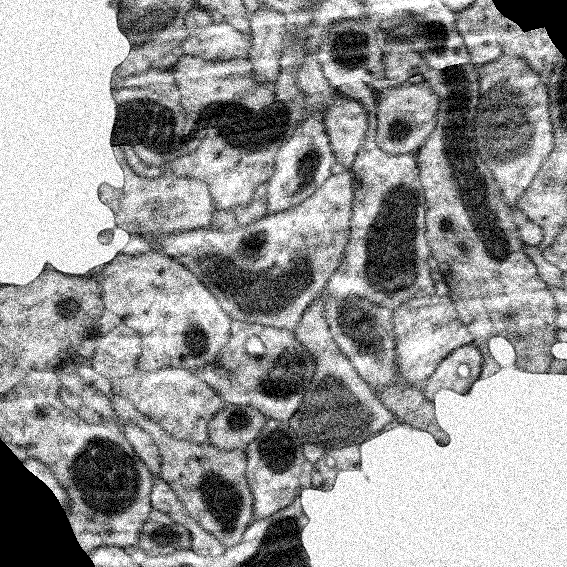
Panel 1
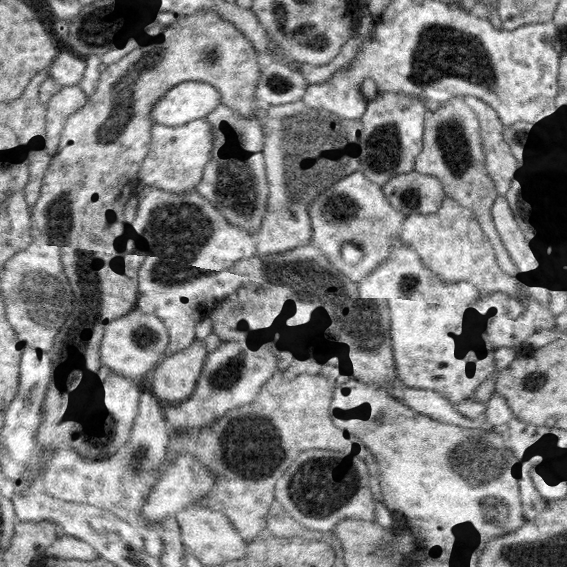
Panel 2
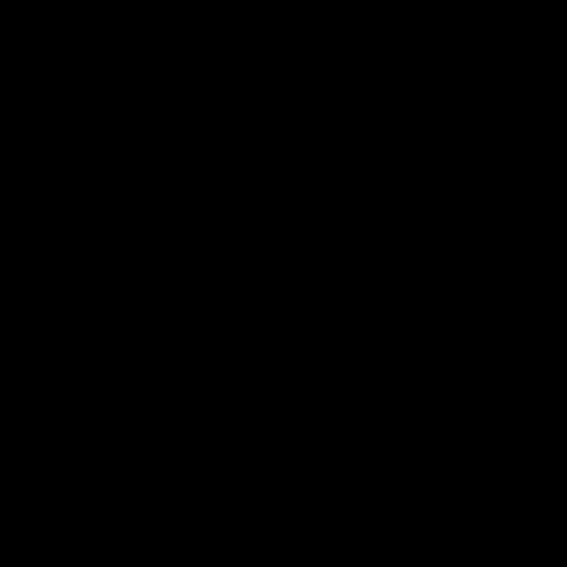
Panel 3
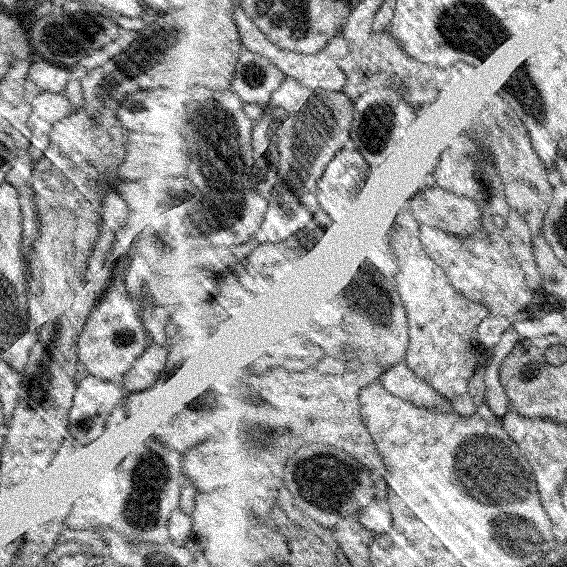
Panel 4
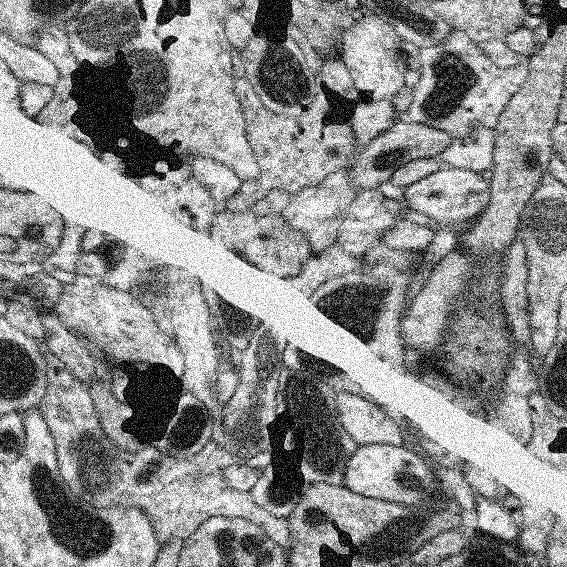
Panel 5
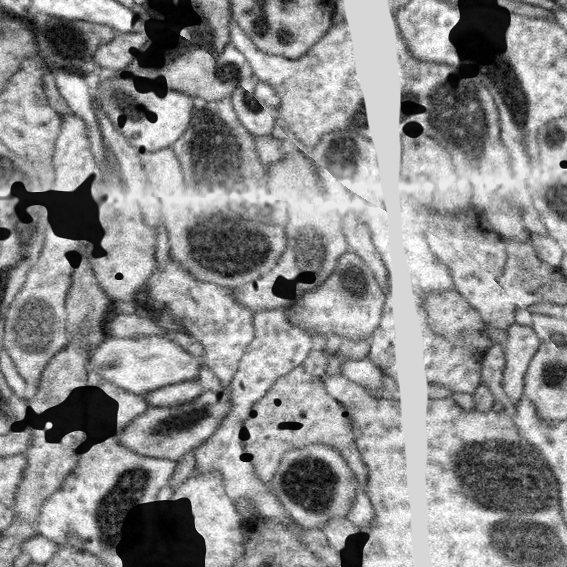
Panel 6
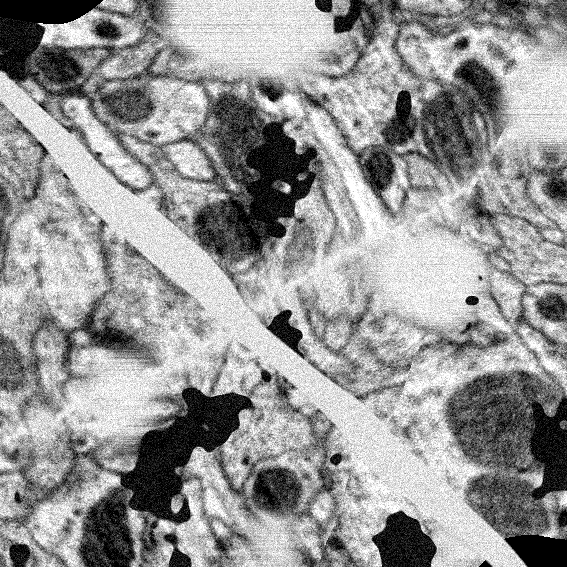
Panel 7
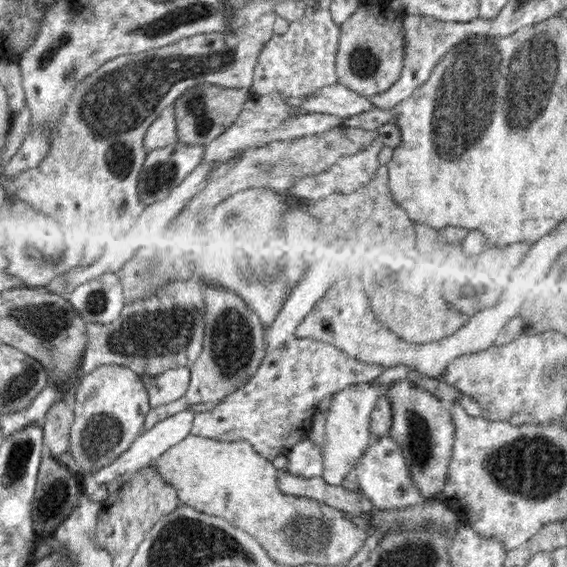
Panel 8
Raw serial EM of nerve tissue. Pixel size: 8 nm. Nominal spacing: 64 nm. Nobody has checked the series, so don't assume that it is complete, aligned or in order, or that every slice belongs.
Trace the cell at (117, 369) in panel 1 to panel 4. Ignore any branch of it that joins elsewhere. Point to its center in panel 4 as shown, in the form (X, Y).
(491, 331)

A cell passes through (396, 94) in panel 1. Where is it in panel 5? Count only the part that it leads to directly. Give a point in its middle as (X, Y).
(452, 194)

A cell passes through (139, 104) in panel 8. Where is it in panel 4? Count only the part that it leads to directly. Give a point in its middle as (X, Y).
(370, 60)

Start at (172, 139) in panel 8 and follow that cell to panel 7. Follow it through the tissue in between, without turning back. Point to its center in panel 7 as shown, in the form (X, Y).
(421, 172)

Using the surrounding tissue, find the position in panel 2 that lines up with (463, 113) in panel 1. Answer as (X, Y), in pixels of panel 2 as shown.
(76, 324)

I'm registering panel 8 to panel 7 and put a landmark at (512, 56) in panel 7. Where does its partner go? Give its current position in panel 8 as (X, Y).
(56, 37)

